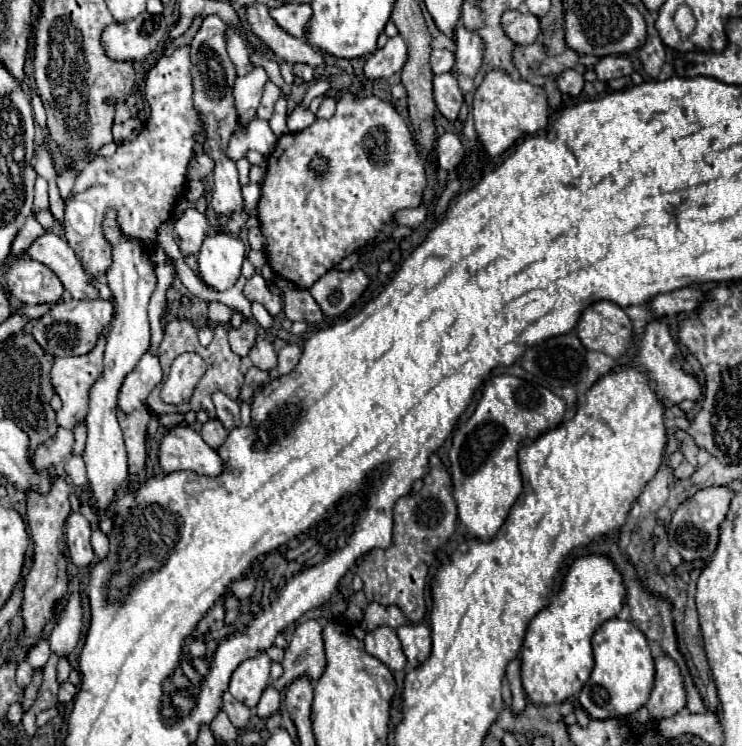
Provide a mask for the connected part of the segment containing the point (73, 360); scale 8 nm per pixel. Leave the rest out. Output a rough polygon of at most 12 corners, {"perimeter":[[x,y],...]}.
{"perimeter":[[105,335],[83,357],[55,357],[51,383],[63,401],[57,423],[85,419],[103,369]]}

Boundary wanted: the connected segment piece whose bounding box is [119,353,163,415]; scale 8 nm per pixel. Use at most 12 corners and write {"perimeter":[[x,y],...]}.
{"perimeter":[[145,353],[125,377],[119,409],[147,409],[147,397],[161,383],[159,359]]}

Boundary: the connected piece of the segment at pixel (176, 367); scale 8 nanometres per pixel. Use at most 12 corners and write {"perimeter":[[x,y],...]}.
{"perimeter":[[197,353],[171,364],[161,396],[172,405],[187,403],[205,373]]}

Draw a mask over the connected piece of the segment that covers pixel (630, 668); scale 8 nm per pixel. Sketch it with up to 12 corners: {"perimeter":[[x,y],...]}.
{"perimeter":[[631,621],[593,635],[593,673],[579,693],[591,719],[647,703],[655,667]]}

